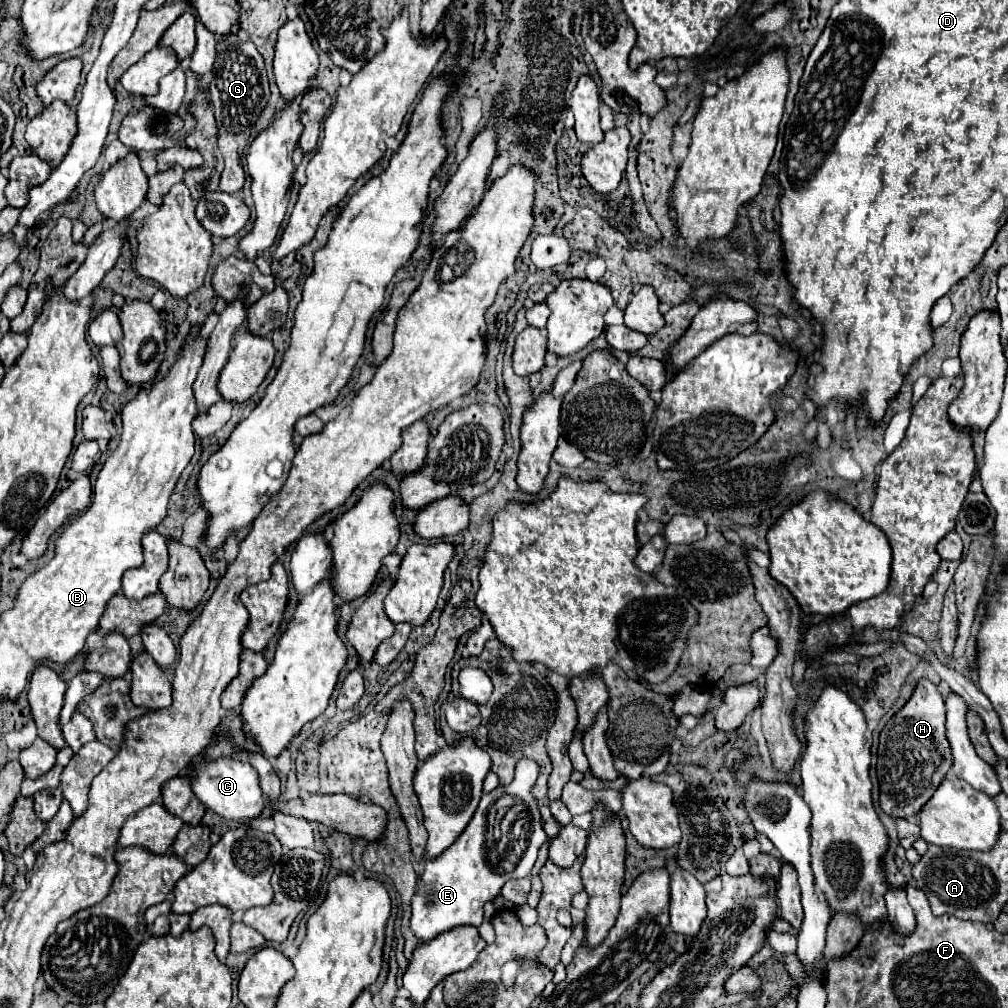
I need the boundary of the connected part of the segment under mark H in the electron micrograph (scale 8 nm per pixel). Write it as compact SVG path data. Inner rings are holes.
M919 679L911 699L897 711L881 731L877 777L881 785L879 805L891 817L913 817L937 791L953 767L951 743L945 735L945 703L929 679Z

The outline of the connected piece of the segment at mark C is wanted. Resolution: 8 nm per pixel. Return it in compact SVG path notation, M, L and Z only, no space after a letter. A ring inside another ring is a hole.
M229 757L219 759L197 759L193 771L193 793L197 799L207 805L211 811L221 815L223 819L233 819L239 823L247 823L257 819L263 813L265 799L259 785L259 773L245 761L235 761Z

